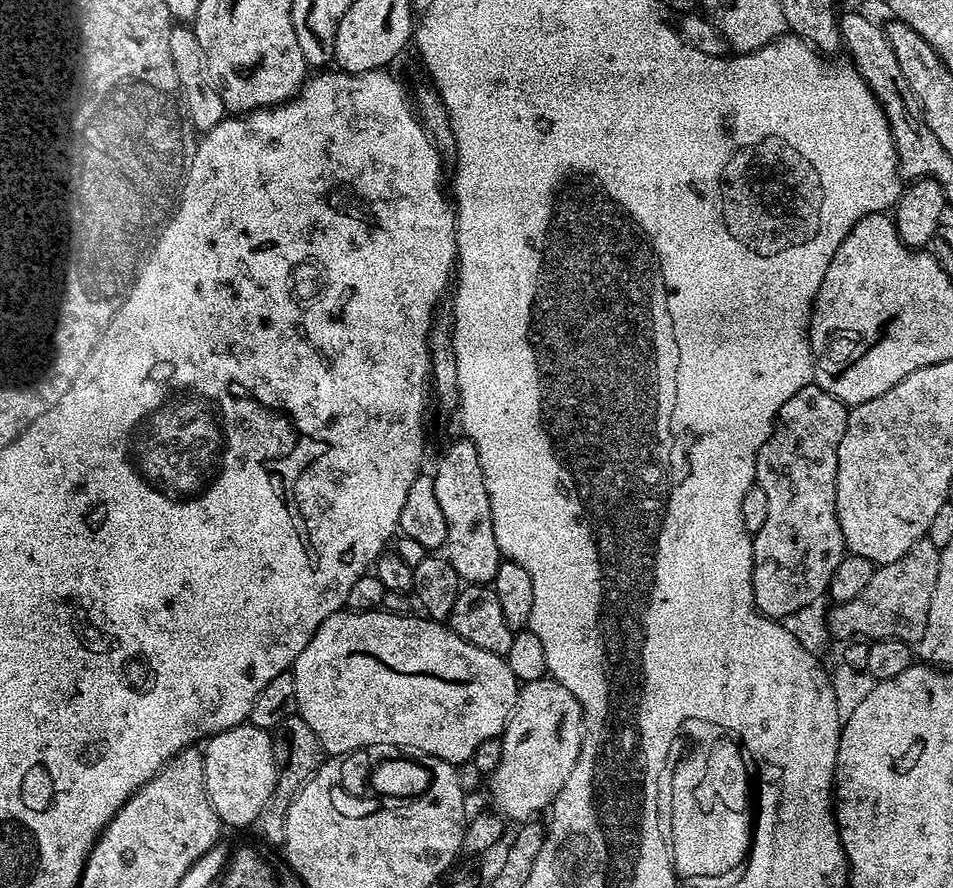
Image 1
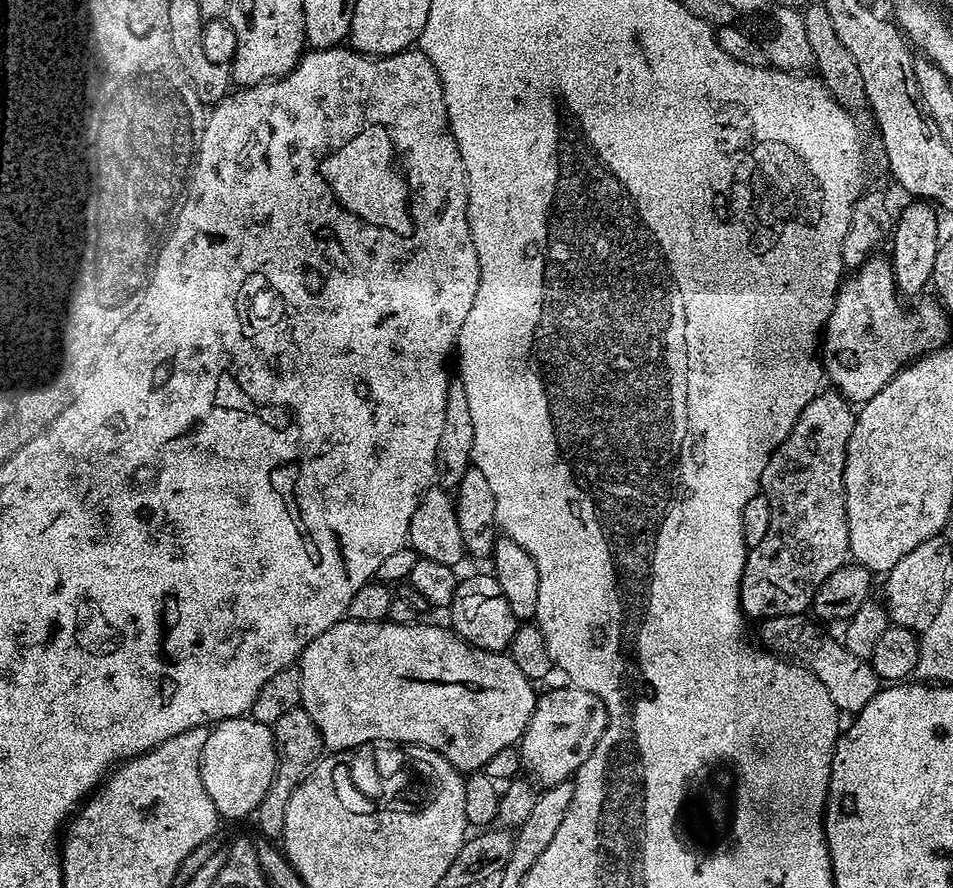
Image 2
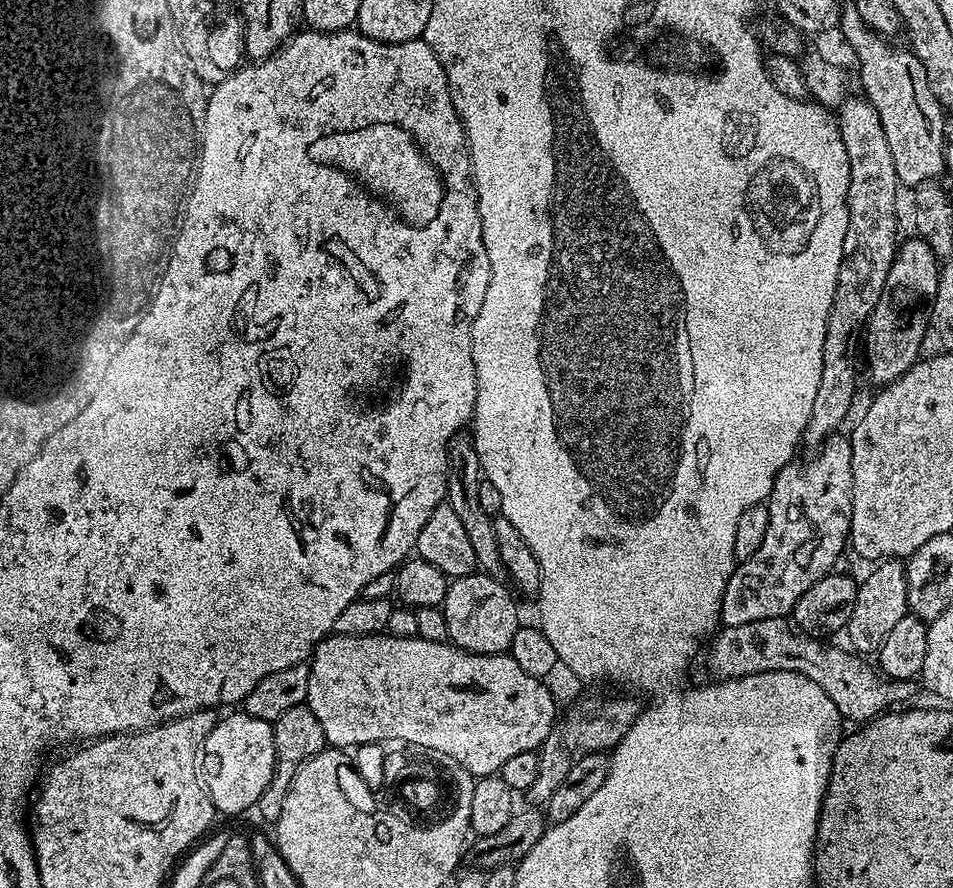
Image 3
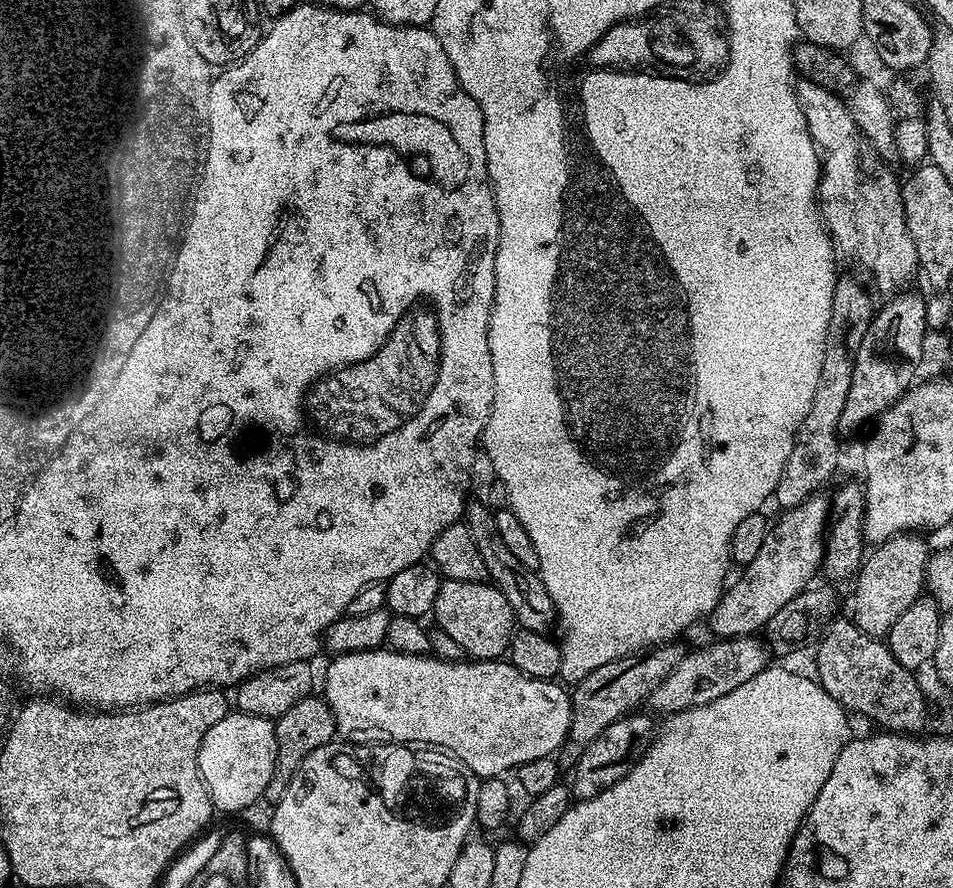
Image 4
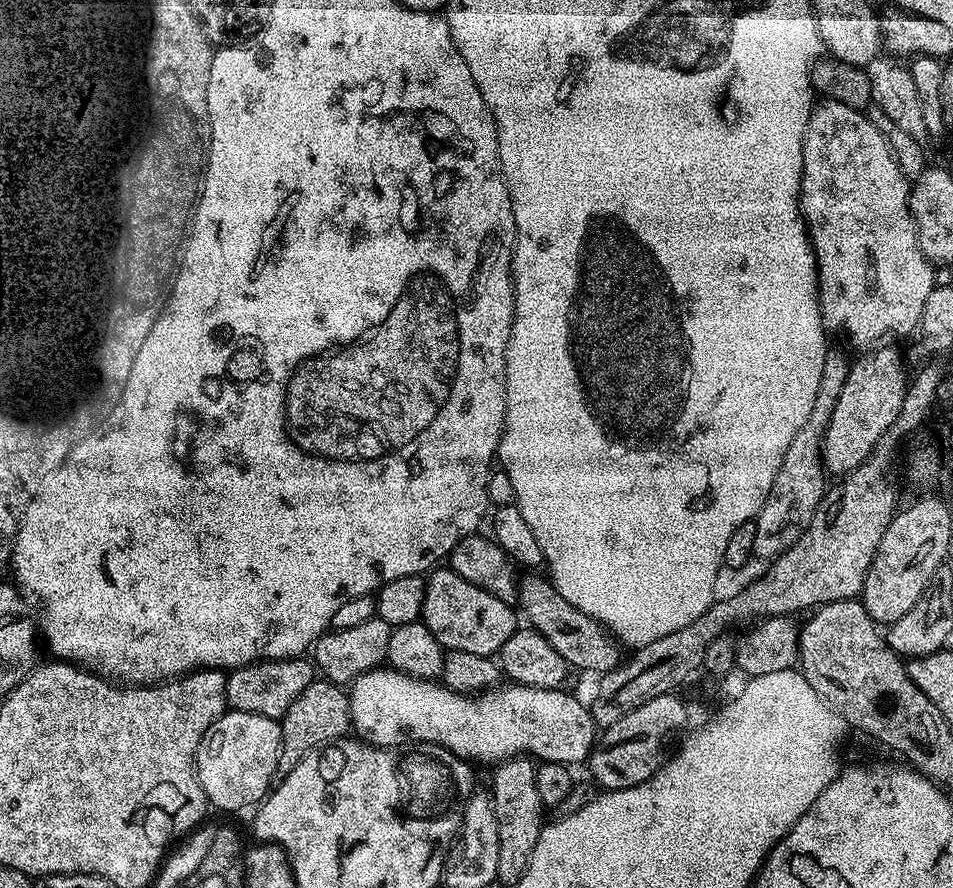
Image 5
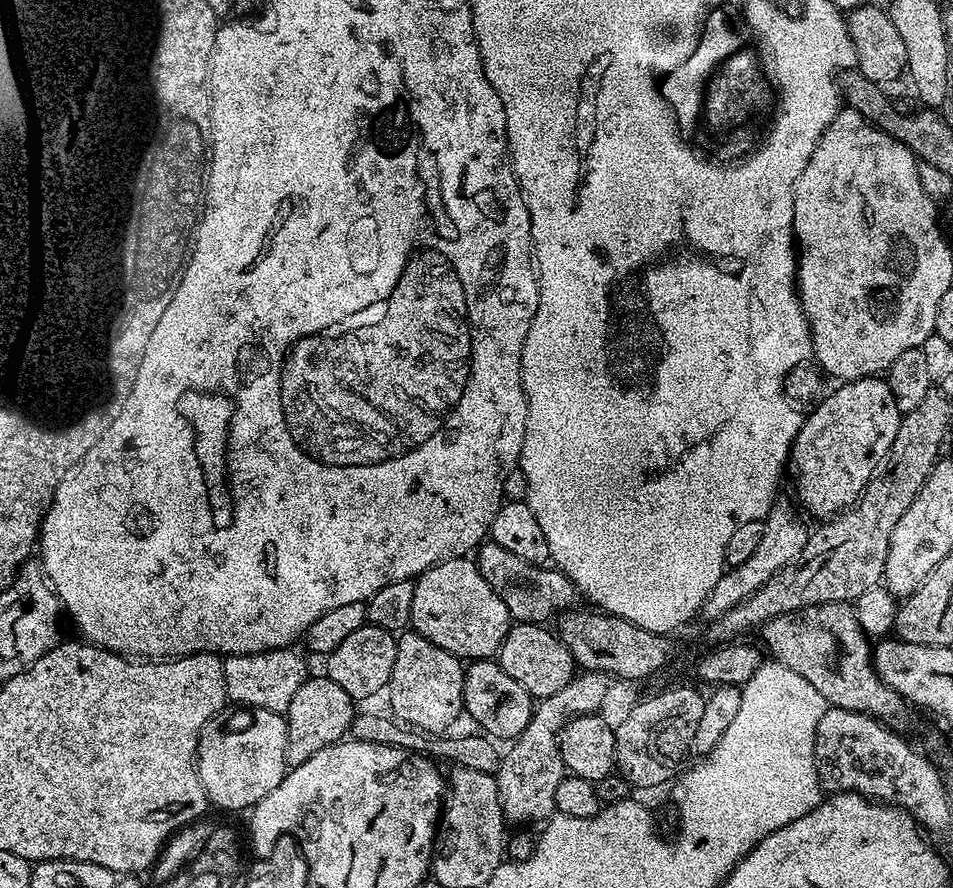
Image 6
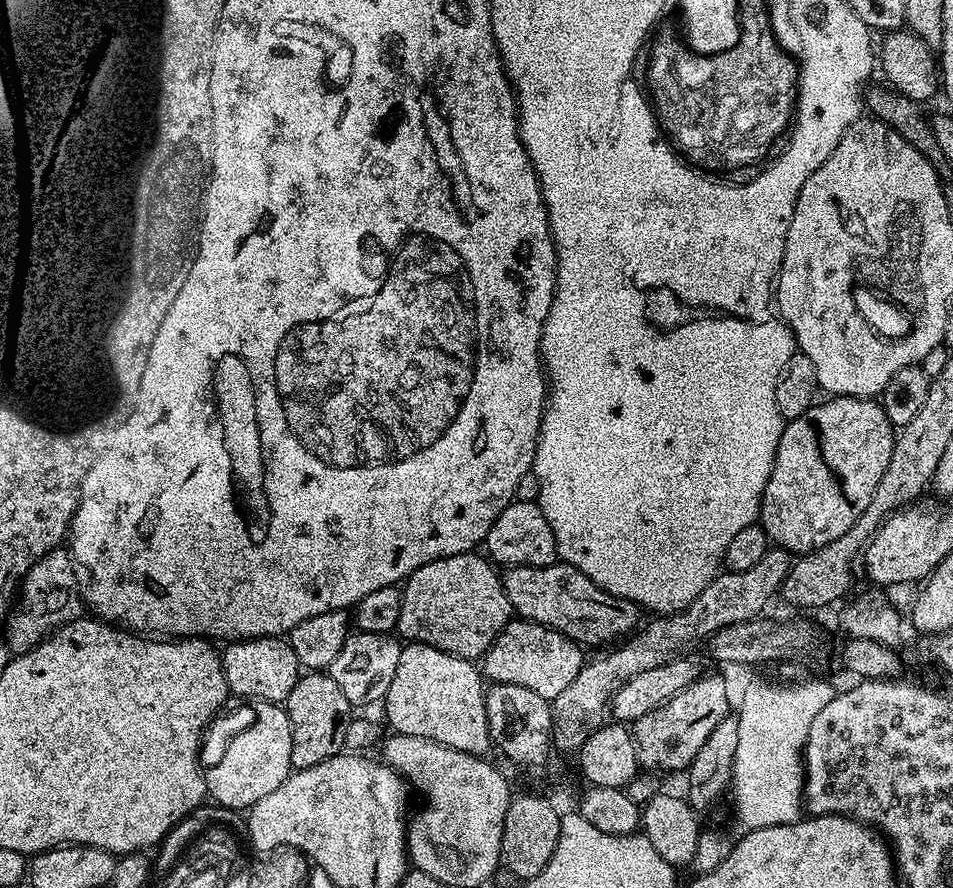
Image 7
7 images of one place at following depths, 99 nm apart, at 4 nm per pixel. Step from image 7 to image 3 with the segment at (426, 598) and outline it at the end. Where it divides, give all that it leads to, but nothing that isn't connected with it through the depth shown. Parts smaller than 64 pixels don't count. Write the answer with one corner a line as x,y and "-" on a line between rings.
487,574
457,576
449,583
442,611
448,640
456,647
476,652
479,656
504,654
511,649
512,639
522,620
516,617
516,604
512,601
509,585
500,583
504,582

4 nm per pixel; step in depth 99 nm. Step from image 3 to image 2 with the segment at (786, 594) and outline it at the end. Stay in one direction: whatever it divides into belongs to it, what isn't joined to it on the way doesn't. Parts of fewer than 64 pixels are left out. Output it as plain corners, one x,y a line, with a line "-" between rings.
835,390
821,391
802,410
790,434
766,462
760,487
770,502
770,530
758,546
748,550
744,563
740,609
745,617
807,613
818,586
849,559
844,467
846,446
855,425
853,405

